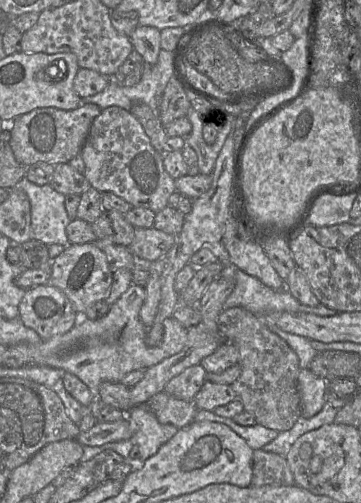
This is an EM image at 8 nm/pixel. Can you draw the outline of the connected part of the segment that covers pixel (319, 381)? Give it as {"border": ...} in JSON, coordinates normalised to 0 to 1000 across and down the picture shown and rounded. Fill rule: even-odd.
{"border":[[[831,734],[825,767],[837,799],[837,829],[856,833],[889,817],[903,799],[909,763],[909,757],[856,734]]]}

